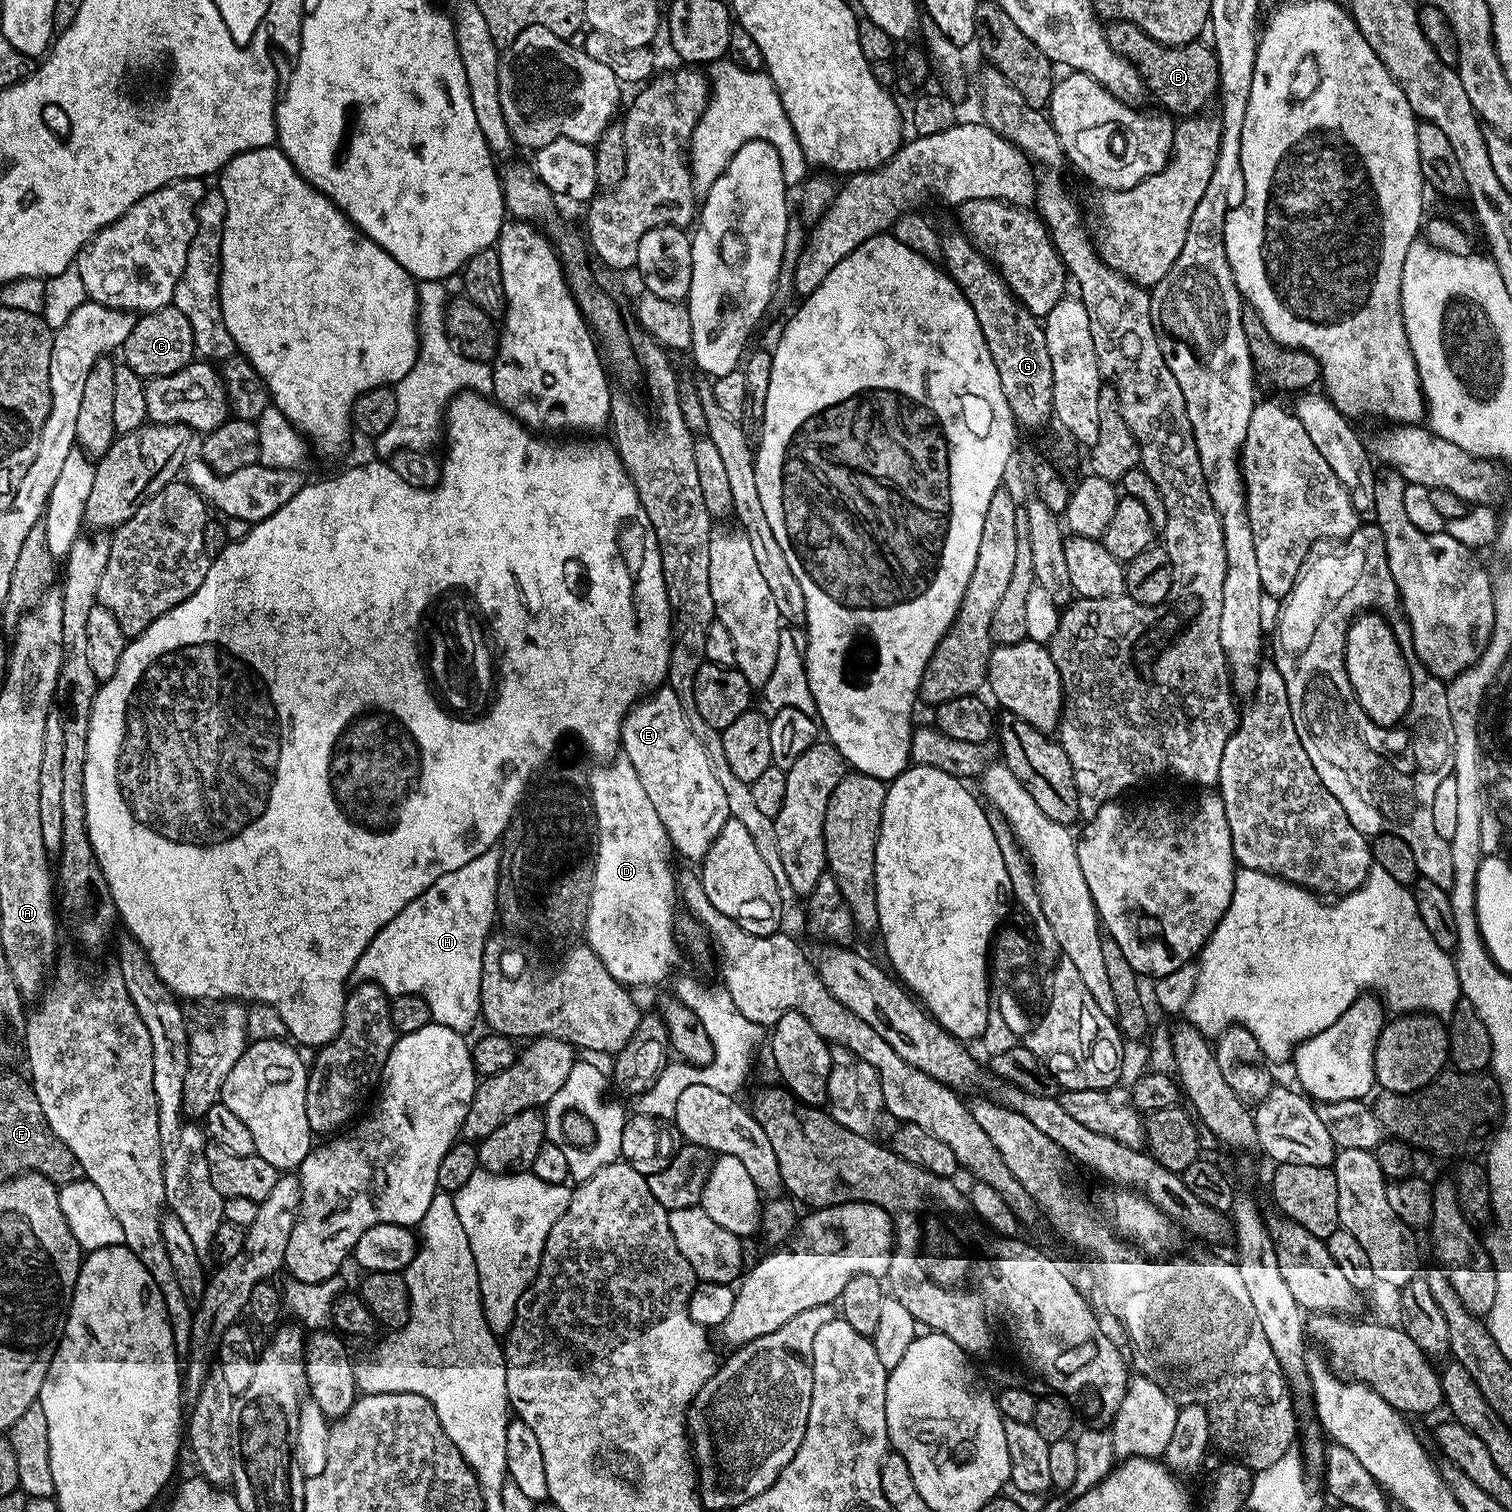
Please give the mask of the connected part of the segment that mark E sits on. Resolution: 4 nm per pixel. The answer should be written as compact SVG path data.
M660 686L647 698L641 699L628 713L628 717L624 719L624 725L620 731L620 742L623 755L628 756L634 770L638 772L643 789L646 790L647 797L651 799L651 803L655 807L655 813L658 814L665 826L671 847L677 853L680 851L688 860L703 861L714 838L718 838L722 826L726 826L726 822L730 818L728 803L726 802L726 793L722 791L722 785L714 779L714 770L710 766L710 758L706 754L702 742L687 725L682 705L675 696L674 690L669 686Z

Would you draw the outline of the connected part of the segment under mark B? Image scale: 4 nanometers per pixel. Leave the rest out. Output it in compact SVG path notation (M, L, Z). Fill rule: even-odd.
M1125 20L1111 21L1104 28L1104 37L1114 54L1126 58L1126 62L1138 70L1145 89L1164 107L1161 109L1180 118L1195 116L1207 109L1204 107L1211 102L1215 92L1217 95L1220 88L1220 63L1216 61L1215 51L1207 43L1170 46L1150 38L1146 30Z

